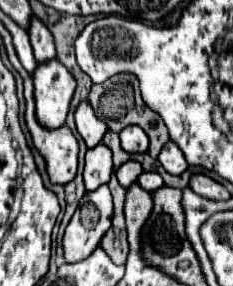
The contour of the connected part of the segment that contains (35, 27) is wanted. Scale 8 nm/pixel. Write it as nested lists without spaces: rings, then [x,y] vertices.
[[[36,16],[32,18],[30,24],[30,42],[34,48],[34,58],[38,64],[50,62],[56,58],[56,48],[54,48],[54,40],[52,34],[44,28],[44,24],[40,24],[40,20],[36,20]]]

